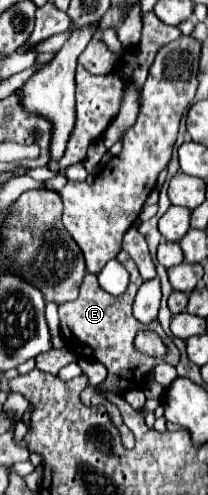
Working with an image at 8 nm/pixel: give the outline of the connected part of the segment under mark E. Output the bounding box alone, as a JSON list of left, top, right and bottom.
[58,251,180,447]

